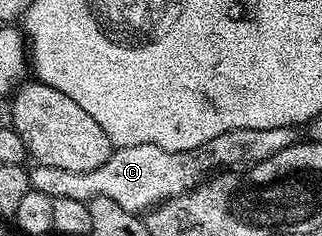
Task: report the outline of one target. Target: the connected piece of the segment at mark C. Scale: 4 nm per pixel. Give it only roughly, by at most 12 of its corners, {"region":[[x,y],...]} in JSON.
{"region":[[229,130],[170,152],[116,147],[88,172],[35,164],[54,200],[113,198],[143,214],[212,170],[255,164],[294,130]]}

